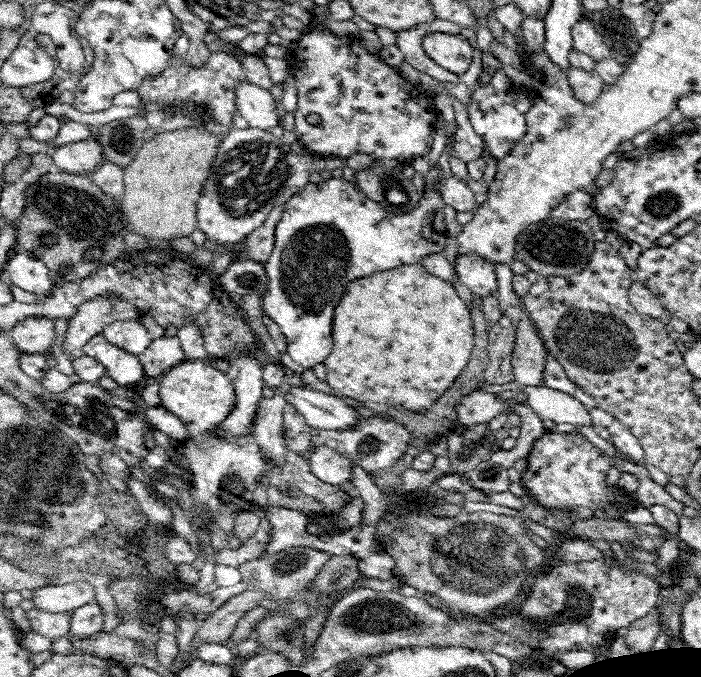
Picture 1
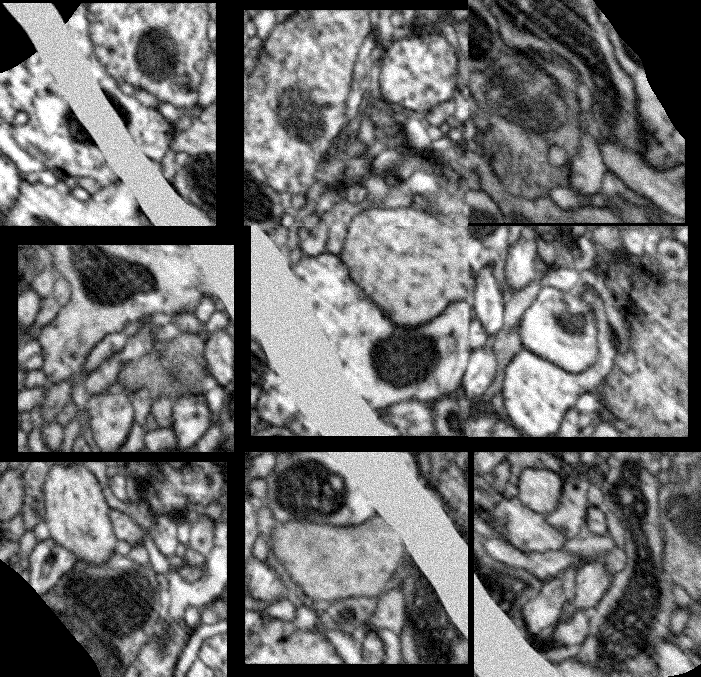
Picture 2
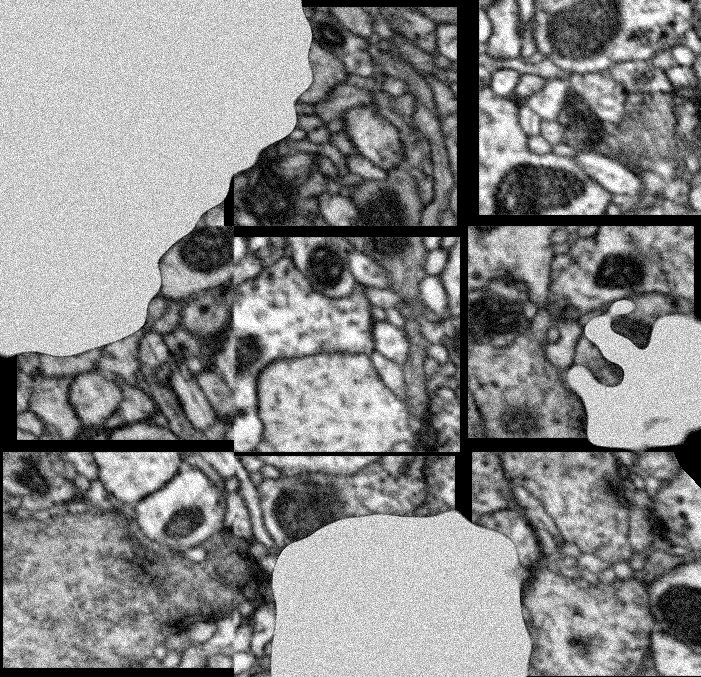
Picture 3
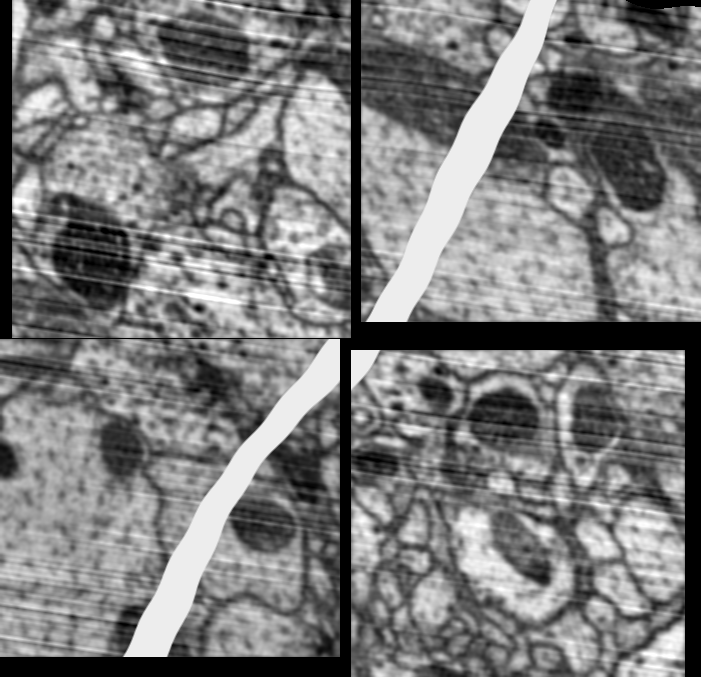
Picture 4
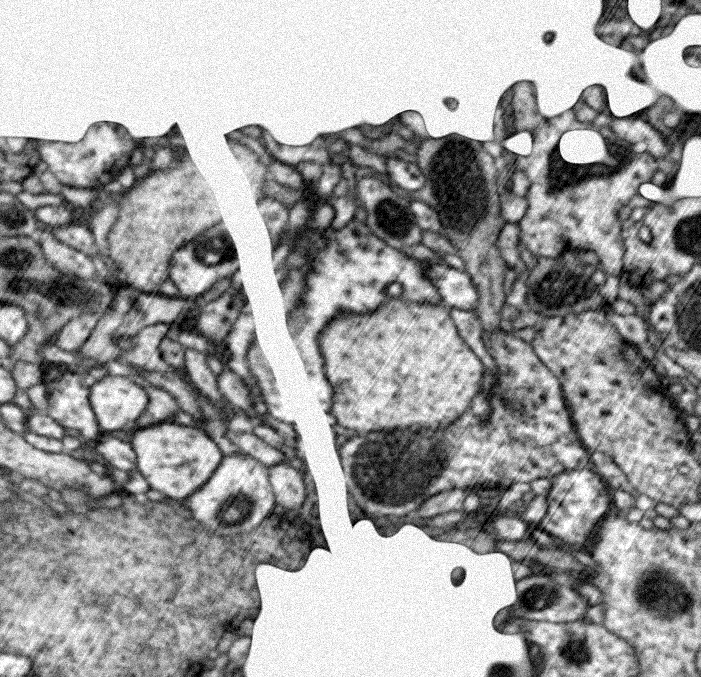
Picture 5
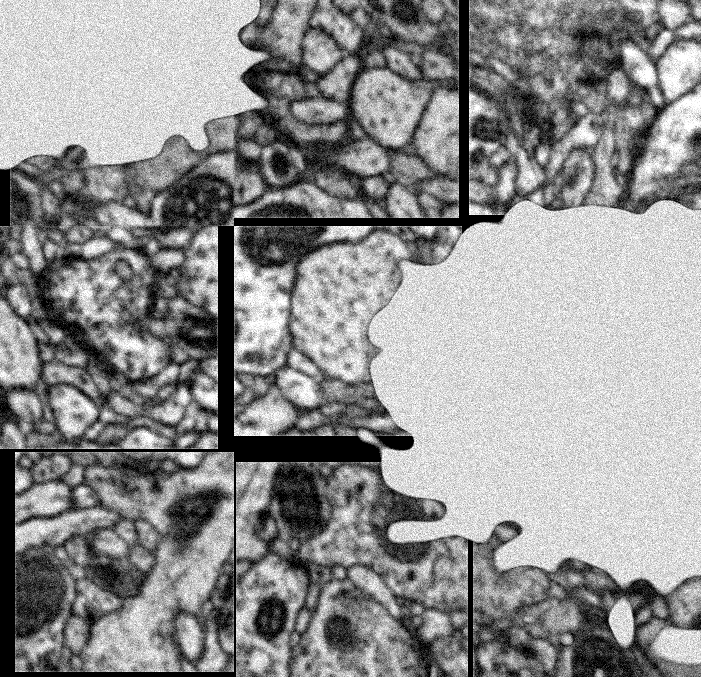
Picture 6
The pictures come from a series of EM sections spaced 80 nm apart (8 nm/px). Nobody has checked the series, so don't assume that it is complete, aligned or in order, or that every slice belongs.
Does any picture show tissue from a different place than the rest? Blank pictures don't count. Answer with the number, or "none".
4

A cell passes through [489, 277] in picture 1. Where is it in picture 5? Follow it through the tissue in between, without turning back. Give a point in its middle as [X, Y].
[456, 291]

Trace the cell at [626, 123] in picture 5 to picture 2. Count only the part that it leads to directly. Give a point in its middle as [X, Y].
[7, 184]

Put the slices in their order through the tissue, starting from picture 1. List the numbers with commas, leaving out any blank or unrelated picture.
1, 6, 2, 3, 5

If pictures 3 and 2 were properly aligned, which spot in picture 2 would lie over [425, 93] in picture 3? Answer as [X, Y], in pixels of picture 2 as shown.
[49, 410]

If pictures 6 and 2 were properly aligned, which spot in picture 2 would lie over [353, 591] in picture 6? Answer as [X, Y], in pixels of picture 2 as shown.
[192, 85]

